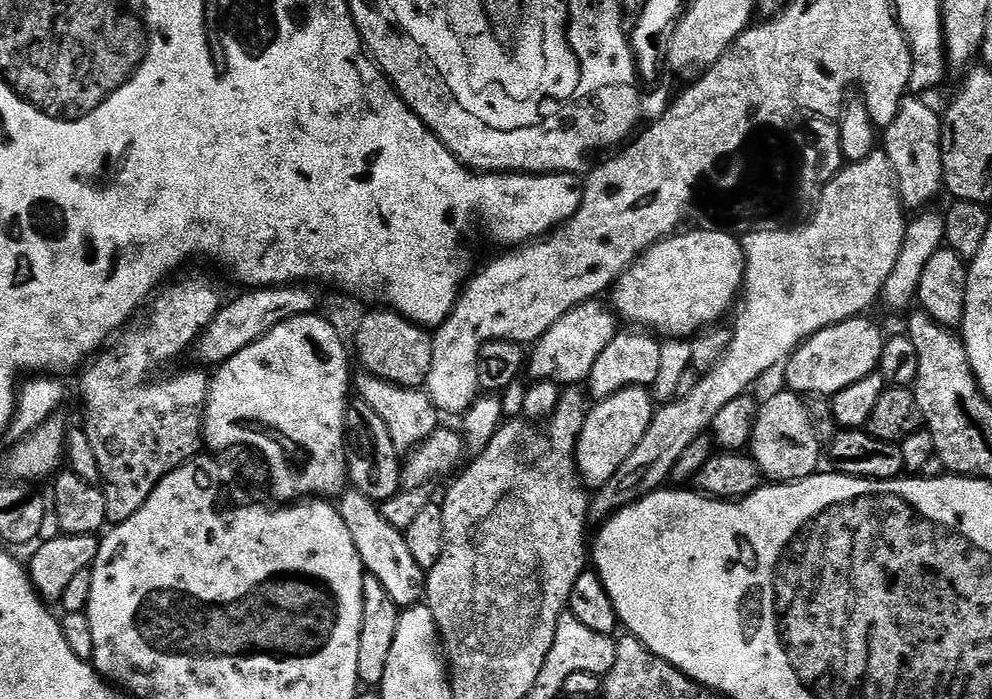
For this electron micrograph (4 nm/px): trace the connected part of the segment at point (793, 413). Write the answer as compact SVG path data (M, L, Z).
M783 391L757 407L750 455L769 481L795 482L813 475L821 467L822 445L810 427L809 405L797 393Z

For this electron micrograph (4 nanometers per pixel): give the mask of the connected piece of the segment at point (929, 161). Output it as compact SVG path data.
M905 98L901 100L898 114L882 132L884 136L882 151L892 163L892 173L896 176L895 185L900 194L900 203L908 210L920 210L931 205L928 203L944 188L942 116L924 100L926 99Z

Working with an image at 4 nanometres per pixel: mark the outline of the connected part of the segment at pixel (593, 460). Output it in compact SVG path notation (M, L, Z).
M647 387L624 388L605 400L595 401L584 418L582 434L576 440L576 469L584 481L585 488L598 490L618 474L618 466L634 454L638 442L650 430L654 401Z

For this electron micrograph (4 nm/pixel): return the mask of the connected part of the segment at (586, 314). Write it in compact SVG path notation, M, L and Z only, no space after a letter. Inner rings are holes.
M599 299L587 300L577 308L571 308L546 334L535 341L530 352L530 360L540 364L544 371L545 381L561 386L580 386L587 381L590 370L594 370L594 362L598 362L598 354L610 346L618 331L618 317L607 303ZM536 348L536 349L535 349Z

